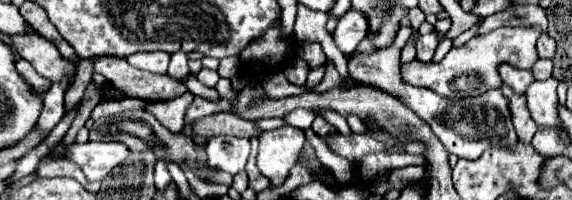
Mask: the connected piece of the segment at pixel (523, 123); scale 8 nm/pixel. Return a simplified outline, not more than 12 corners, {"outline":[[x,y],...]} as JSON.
{"outline":[[502,85],[510,99],[512,121],[518,141],[532,143],[536,123],[528,113],[524,97],[512,97]]}

